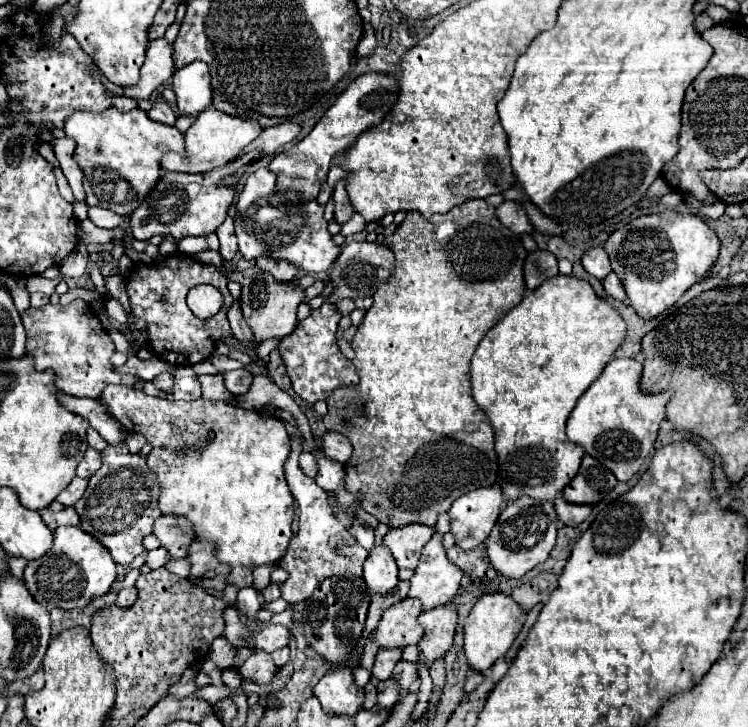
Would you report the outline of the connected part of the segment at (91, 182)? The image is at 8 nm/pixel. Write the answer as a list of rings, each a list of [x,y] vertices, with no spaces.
[[[111,106],[105,112],[73,112],[63,122],[63,132],[75,140],[73,160],[83,170],[87,204],[109,208],[121,216],[131,214],[141,202],[141,196],[161,176],[159,160],[163,152],[183,152],[183,134],[175,126],[151,120],[141,108],[121,112]]]

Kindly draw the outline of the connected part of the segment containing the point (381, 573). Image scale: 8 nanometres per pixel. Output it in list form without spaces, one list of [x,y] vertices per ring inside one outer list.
[[[375,546],[365,560],[365,582],[371,594],[391,594],[397,586],[397,566],[385,546]]]

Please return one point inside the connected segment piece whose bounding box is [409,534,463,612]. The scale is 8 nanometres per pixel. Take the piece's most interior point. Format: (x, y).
(435, 582)

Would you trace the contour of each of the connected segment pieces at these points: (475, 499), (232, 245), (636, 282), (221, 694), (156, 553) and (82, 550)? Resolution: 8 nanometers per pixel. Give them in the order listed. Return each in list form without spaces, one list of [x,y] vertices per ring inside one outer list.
[[[497,486],[479,488],[477,492],[459,496],[449,508],[455,544],[463,550],[483,544],[501,512],[499,504],[503,504],[503,496],[497,492]]]
[[[227,216],[225,222],[217,228],[215,234],[219,236],[219,242],[221,242],[219,252],[221,252],[223,262],[231,260],[231,258],[237,254],[237,238],[235,238],[235,234],[233,234],[233,218]]]
[[[659,212],[639,216],[615,230],[603,244],[613,272],[621,278],[637,316],[651,320],[671,308],[695,282],[701,282],[719,256],[717,234],[695,214]]]
[[[213,685],[200,687],[196,691],[199,697],[205,699],[212,705],[223,698],[231,697],[233,693],[233,689],[228,687],[218,688]]]
[[[157,548],[157,550],[147,550],[145,552],[145,564],[149,568],[159,568],[159,566],[165,566],[169,562],[169,554],[165,548]]]
[[[77,526],[57,528],[53,536],[55,542],[49,556],[45,556],[45,560],[27,564],[25,568],[25,586],[31,592],[31,596],[47,610],[51,608],[73,610],[73,608],[85,608],[95,598],[107,594],[117,578],[115,570],[117,564],[113,564],[109,552],[105,552],[105,548],[101,548],[101,544],[93,540],[93,536],[81,532]]]

